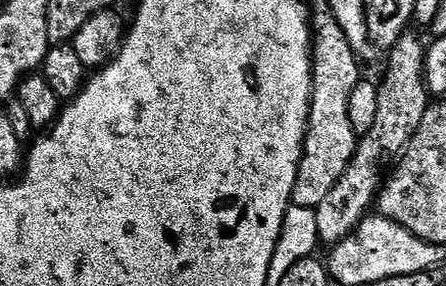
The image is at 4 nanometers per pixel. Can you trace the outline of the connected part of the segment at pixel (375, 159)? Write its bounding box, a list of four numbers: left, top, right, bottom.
[315,33,430,245]

